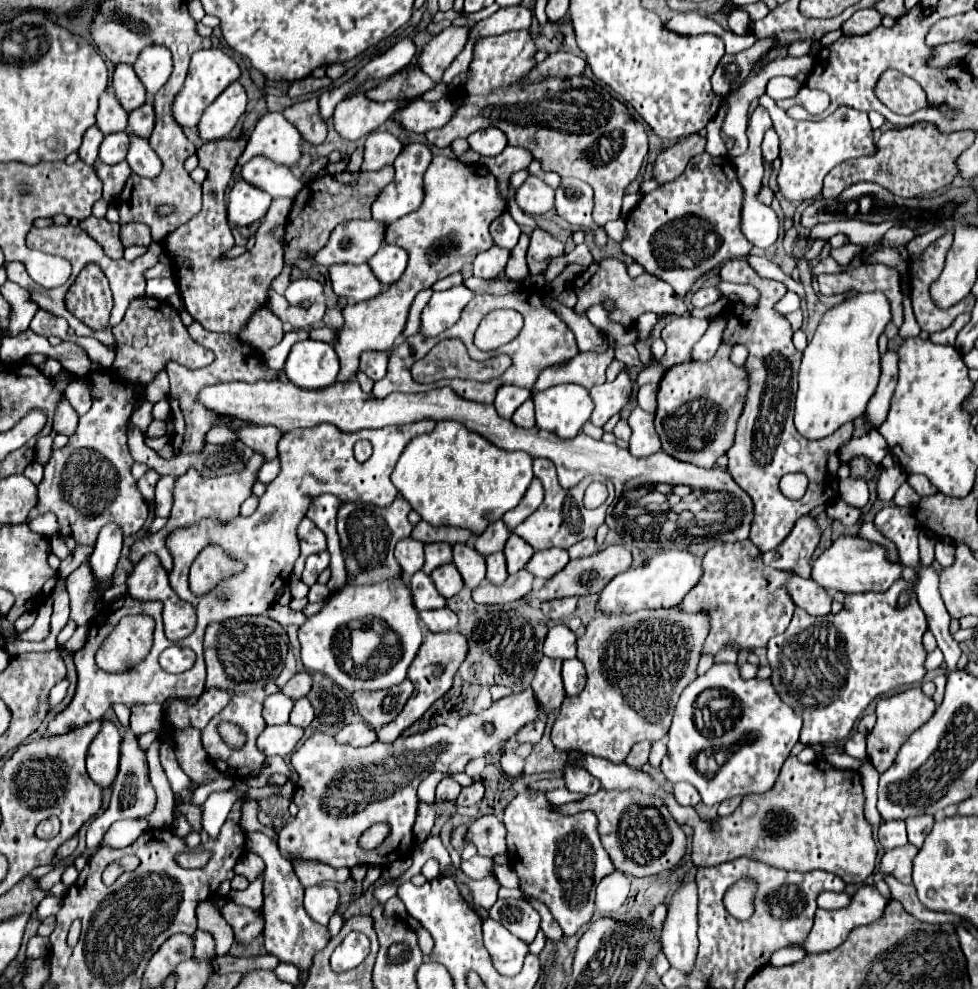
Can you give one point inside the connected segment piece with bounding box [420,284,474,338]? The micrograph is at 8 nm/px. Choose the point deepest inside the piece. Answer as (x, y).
(443, 310)

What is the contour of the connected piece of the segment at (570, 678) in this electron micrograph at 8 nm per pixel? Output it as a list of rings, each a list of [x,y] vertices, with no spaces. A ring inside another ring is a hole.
[[[578,658],[566,660],[562,664],[562,682],[564,682],[564,692],[566,696],[576,696],[584,684],[586,684],[586,670]]]

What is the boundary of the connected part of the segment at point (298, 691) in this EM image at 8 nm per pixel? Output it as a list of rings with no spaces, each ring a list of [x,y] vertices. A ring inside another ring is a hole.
[[[298,672],[294,678],[288,680],[288,684],[282,688],[282,692],[292,698],[292,700],[298,700],[298,698],[304,698],[312,688],[312,676],[308,672]]]

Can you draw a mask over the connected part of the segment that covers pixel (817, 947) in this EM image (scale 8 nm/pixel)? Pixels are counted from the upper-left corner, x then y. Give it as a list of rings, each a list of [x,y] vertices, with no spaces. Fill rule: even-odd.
[[[866,884],[856,890],[856,894],[852,896],[852,902],[850,902],[846,908],[832,910],[832,912],[818,910],[818,912],[816,912],[816,920],[814,920],[814,928],[812,928],[810,936],[804,940],[802,946],[808,950],[808,954],[834,950],[834,948],[838,948],[838,946],[848,938],[848,934],[850,934],[854,928],[866,926],[866,924],[878,920],[878,918],[884,914],[884,906],[886,906],[886,904],[888,904],[888,902],[886,902],[884,896],[876,890],[876,886],[874,886],[874,884]]]

